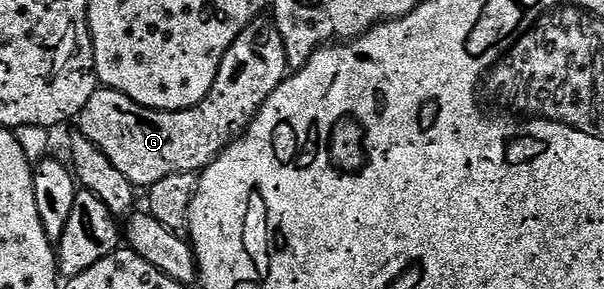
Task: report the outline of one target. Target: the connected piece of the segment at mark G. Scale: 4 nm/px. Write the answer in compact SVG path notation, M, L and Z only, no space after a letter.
M258 16L249 21L243 32L239 32L233 47L223 56L211 92L207 92L207 96L199 104L186 110L152 110L135 104L135 100L131 100L131 96L123 92L98 88L81 110L79 130L101 149L107 160L111 160L111 164L119 168L119 172L123 172L128 182L132 182L137 188L148 188L155 184L155 180L163 180L163 176L192 174L204 170L244 131L267 100L267 96L271 96L273 89L286 78L289 69L290 64L283 48L283 36L279 36L276 22L272 17Z

